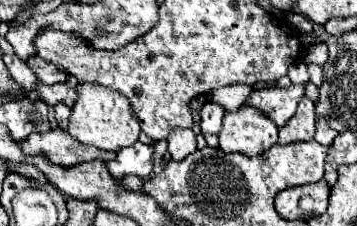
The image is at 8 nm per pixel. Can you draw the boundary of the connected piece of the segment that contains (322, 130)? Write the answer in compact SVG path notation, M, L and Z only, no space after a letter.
M318 119L318 125L316 125L316 135L314 135L314 139L318 141L318 143L322 143L322 145L330 145L332 141L334 141L334 137L336 137L338 133L336 131L332 131L332 127L328 127L326 123L324 123L324 119Z

